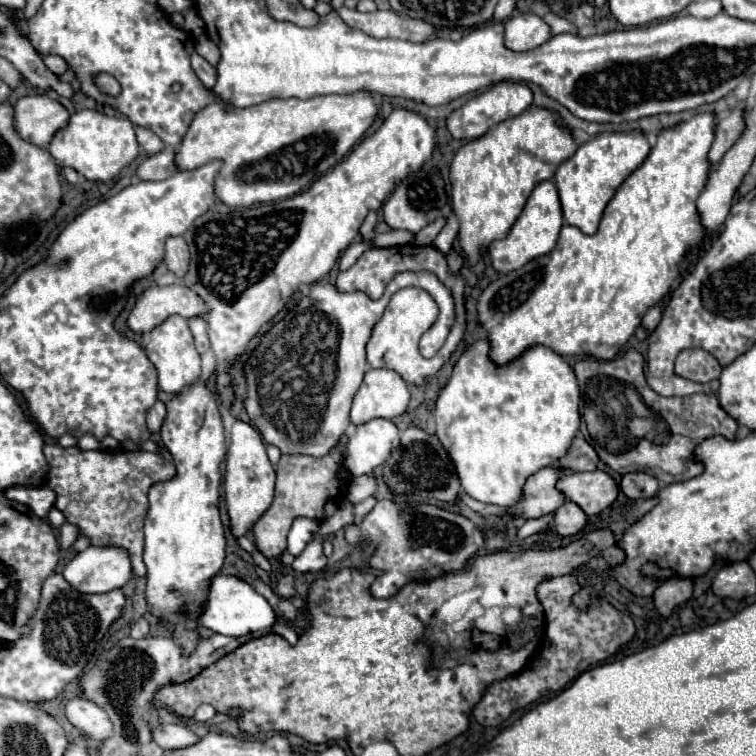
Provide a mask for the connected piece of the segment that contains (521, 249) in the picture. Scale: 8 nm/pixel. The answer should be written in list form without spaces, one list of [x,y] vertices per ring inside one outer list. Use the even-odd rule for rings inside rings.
[[[542,181],[540,185],[534,187],[532,195],[526,201],[524,211],[520,213],[520,217],[512,225],[506,239],[494,241],[488,247],[492,267],[498,273],[510,273],[510,271],[516,271],[516,269],[524,267],[526,263],[534,261],[536,257],[542,257],[542,255],[550,253],[554,249],[556,241],[558,241],[558,233],[560,233],[562,225],[564,225],[564,219],[562,219],[560,199],[558,199],[558,191],[554,187],[554,181]]]

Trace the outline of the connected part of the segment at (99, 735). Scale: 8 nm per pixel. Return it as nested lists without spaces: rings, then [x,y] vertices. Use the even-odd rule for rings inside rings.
[[[76,697],[68,701],[66,717],[76,729],[80,729],[90,739],[106,741],[112,735],[112,723],[106,711],[88,699]]]

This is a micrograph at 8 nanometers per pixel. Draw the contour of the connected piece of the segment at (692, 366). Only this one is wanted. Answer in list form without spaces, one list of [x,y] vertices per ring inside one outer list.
[[[686,349],[678,355],[676,359],[676,367],[674,373],[684,377],[684,379],[692,379],[696,383],[706,383],[710,379],[718,379],[720,377],[720,363],[702,349]]]

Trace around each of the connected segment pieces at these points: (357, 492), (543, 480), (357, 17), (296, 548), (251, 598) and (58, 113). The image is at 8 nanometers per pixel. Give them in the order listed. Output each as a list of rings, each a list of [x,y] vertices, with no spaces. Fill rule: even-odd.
[[[360,475],[358,479],[352,479],[348,487],[348,499],[352,503],[360,503],[366,497],[370,497],[378,489],[378,479],[374,475]]]
[[[544,467],[538,473],[530,475],[526,485],[524,485],[524,499],[510,507],[512,515],[522,515],[522,517],[542,517],[546,513],[556,511],[566,497],[554,483],[564,475],[564,471],[558,471],[558,467]]]
[[[340,7],[336,11],[340,19],[354,27],[364,31],[370,37],[396,37],[396,39],[408,39],[412,43],[424,43],[432,37],[434,27],[420,21],[402,17],[396,11],[374,11],[374,13],[360,13],[356,9]]]
[[[296,519],[288,533],[288,551],[300,555],[312,539],[312,533],[318,529],[318,523],[312,519]]]
[[[216,575],[210,585],[210,595],[206,601],[206,611],[198,619],[198,625],[212,629],[214,633],[220,635],[230,635],[230,637],[242,637],[250,635],[260,629],[268,629],[276,623],[276,613],[270,607],[268,599],[262,597],[258,591],[254,591],[252,585],[246,581],[234,577],[234,575]]]
[[[26,95],[14,105],[14,127],[22,139],[46,147],[54,133],[66,127],[70,113],[46,95]]]

